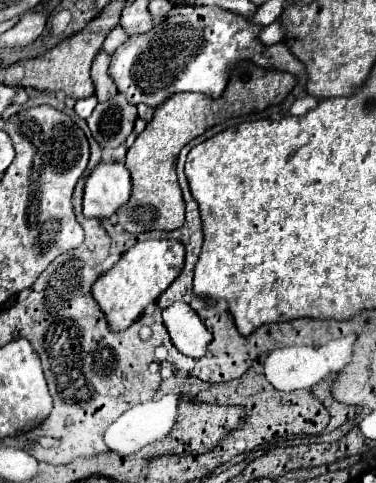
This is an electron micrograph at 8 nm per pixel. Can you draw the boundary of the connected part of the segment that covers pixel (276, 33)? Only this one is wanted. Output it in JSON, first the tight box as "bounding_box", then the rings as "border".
{"bounding_box":[259,20,285,46],"border":[[[275,20],[273,24],[269,24],[267,28],[261,30],[259,40],[261,40],[265,46],[271,46],[271,44],[283,42],[283,40],[285,40],[285,28],[283,28],[283,24],[281,24],[279,20]]]}

